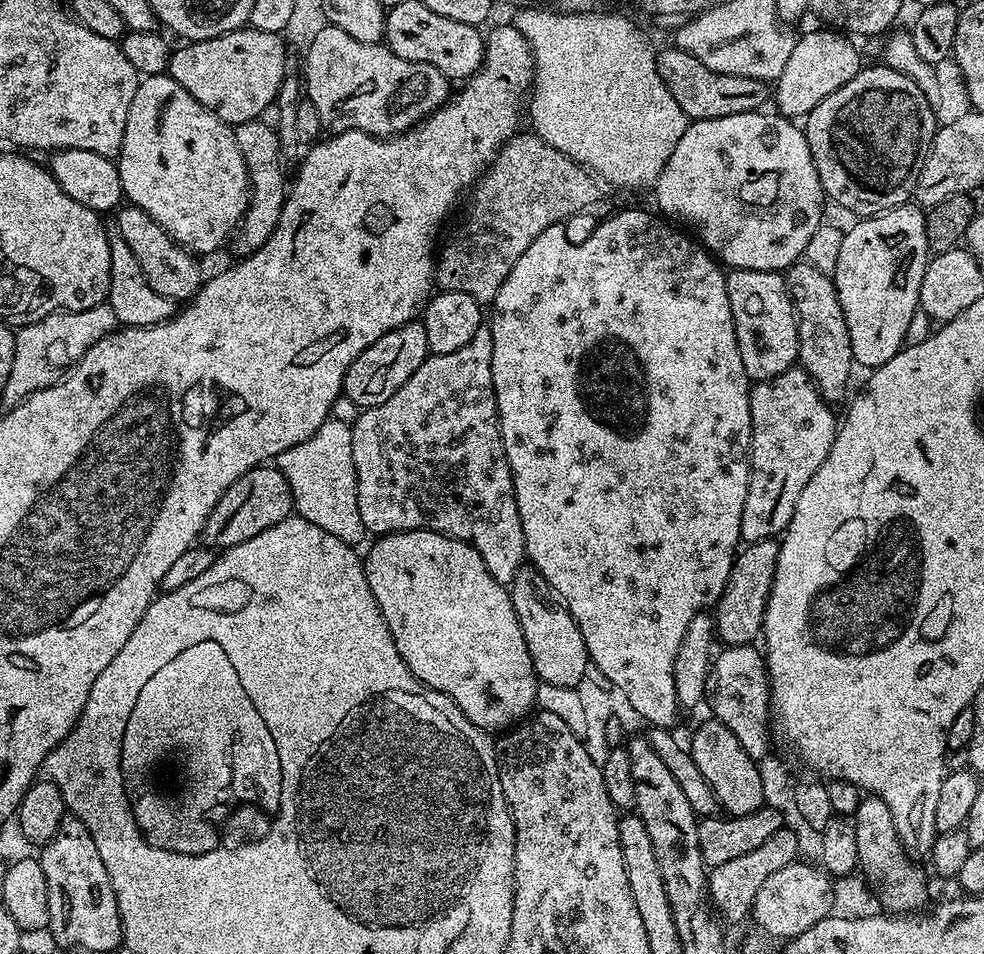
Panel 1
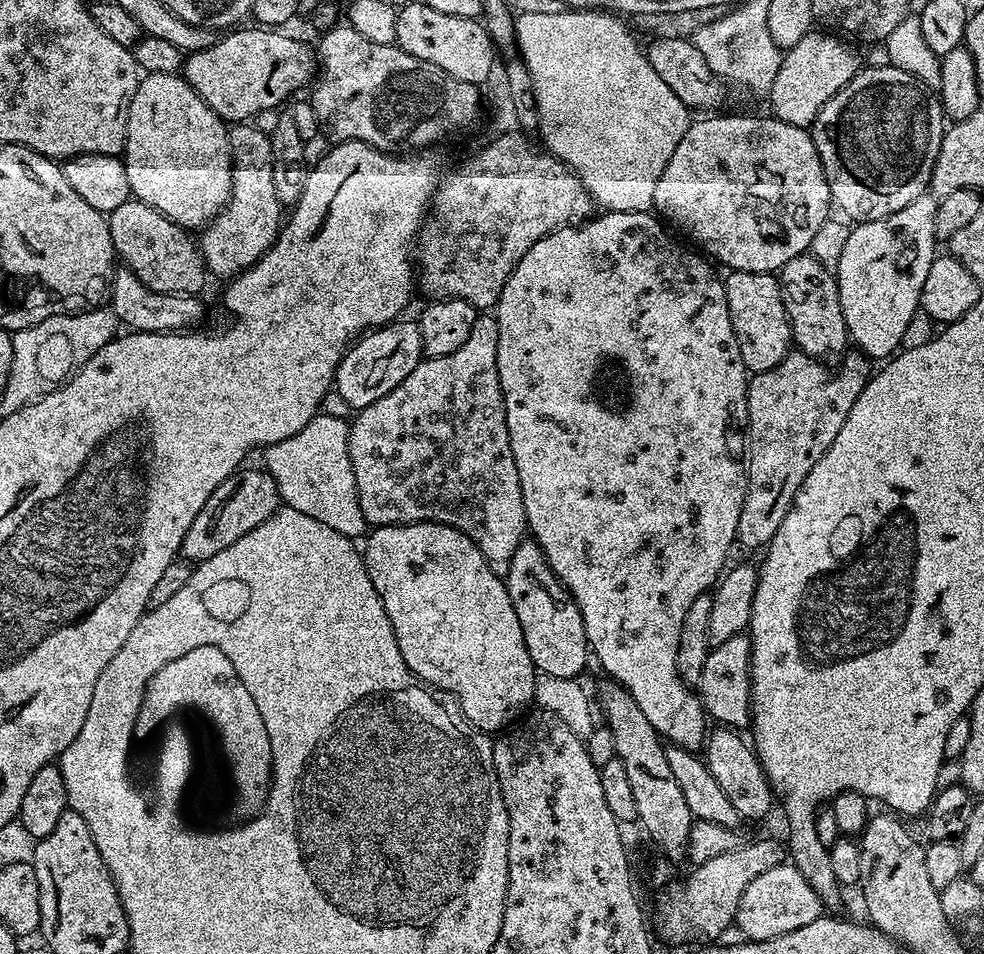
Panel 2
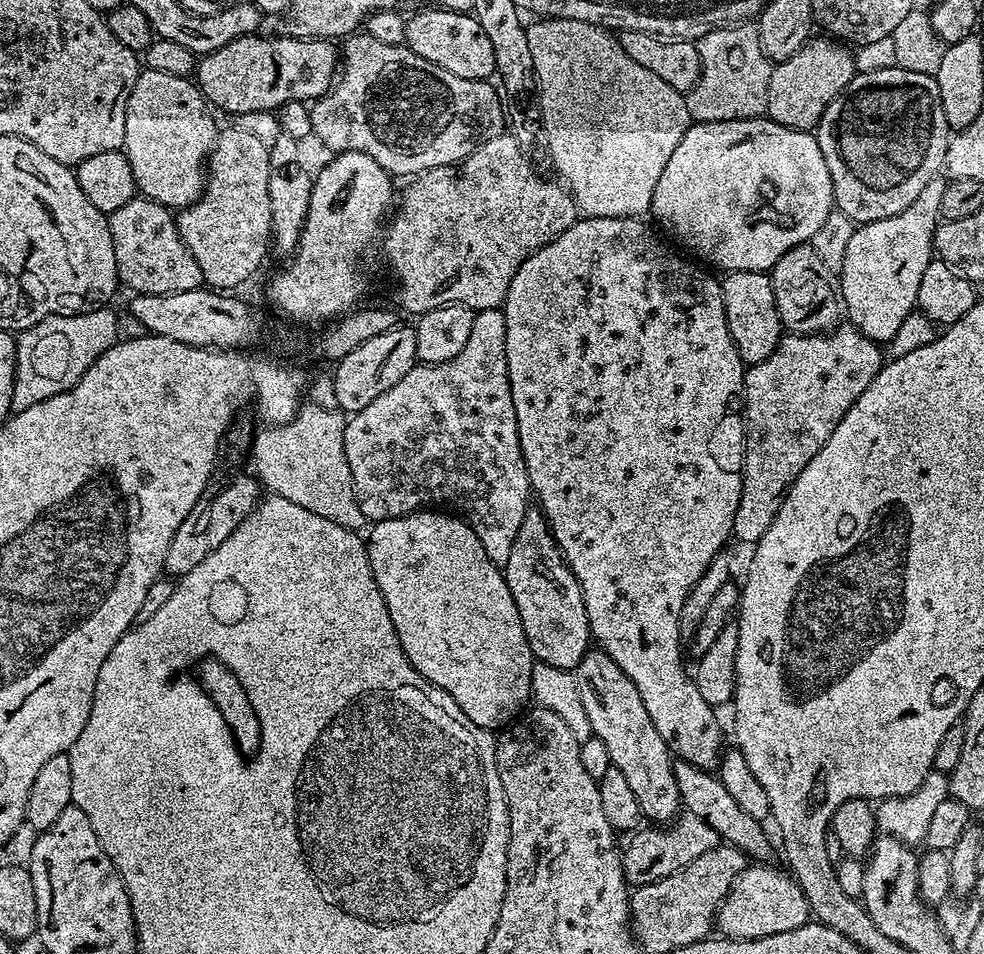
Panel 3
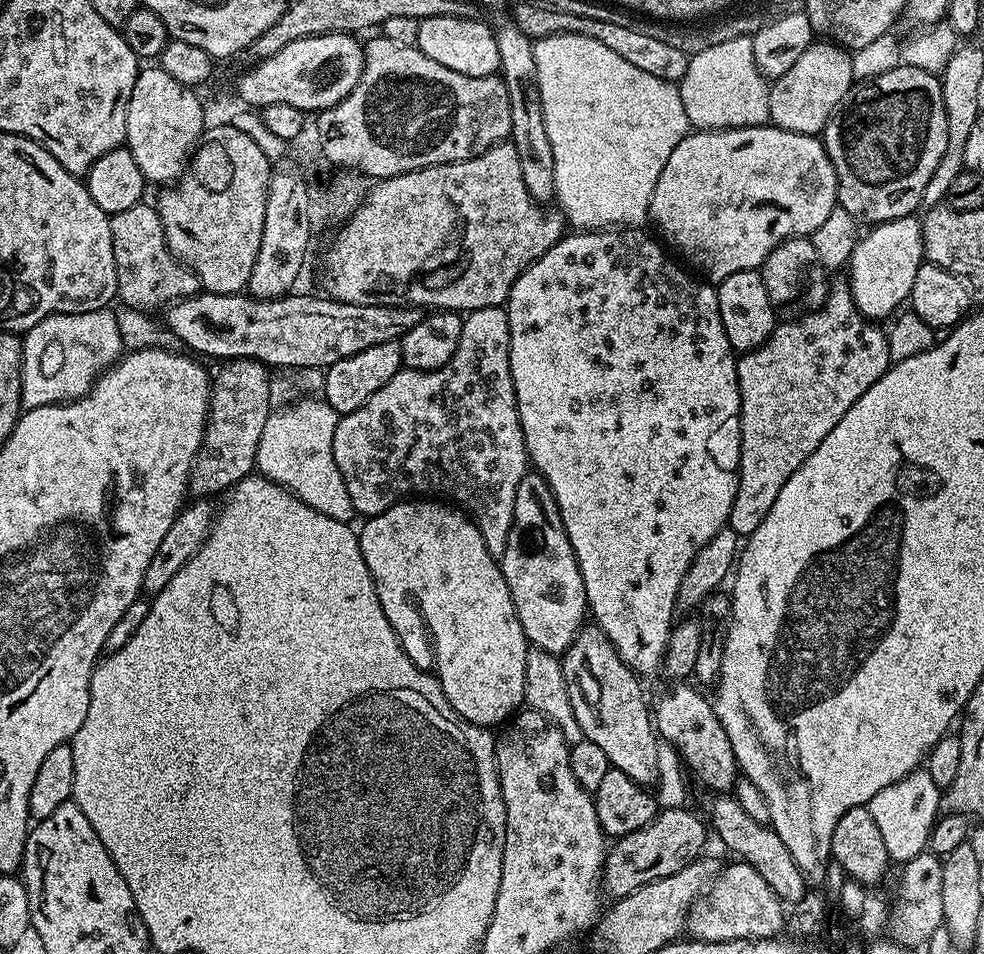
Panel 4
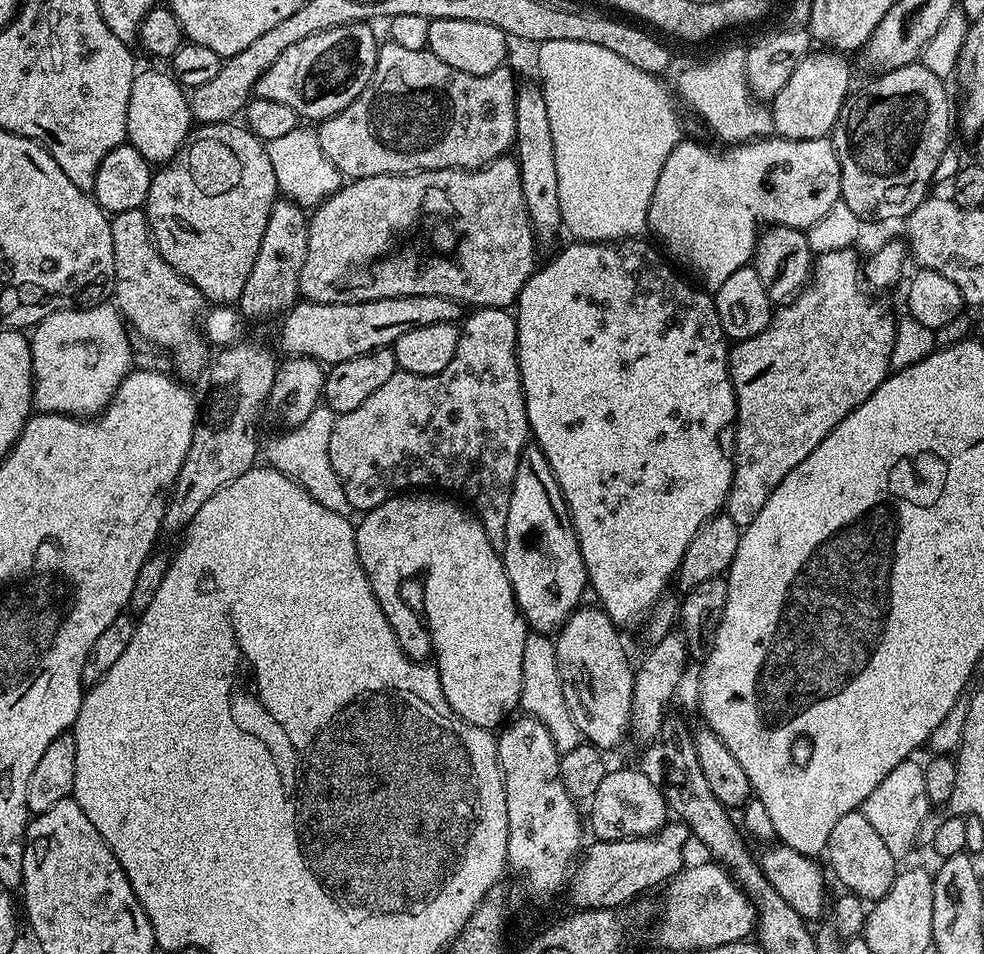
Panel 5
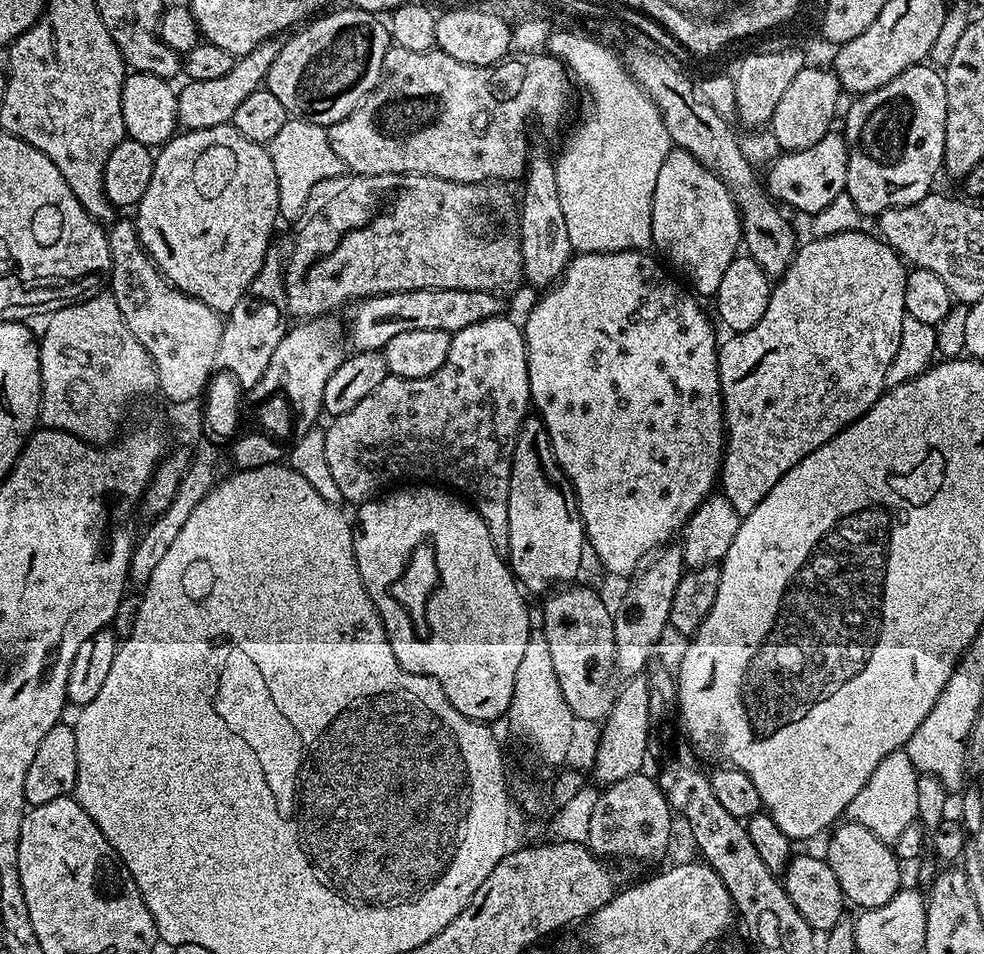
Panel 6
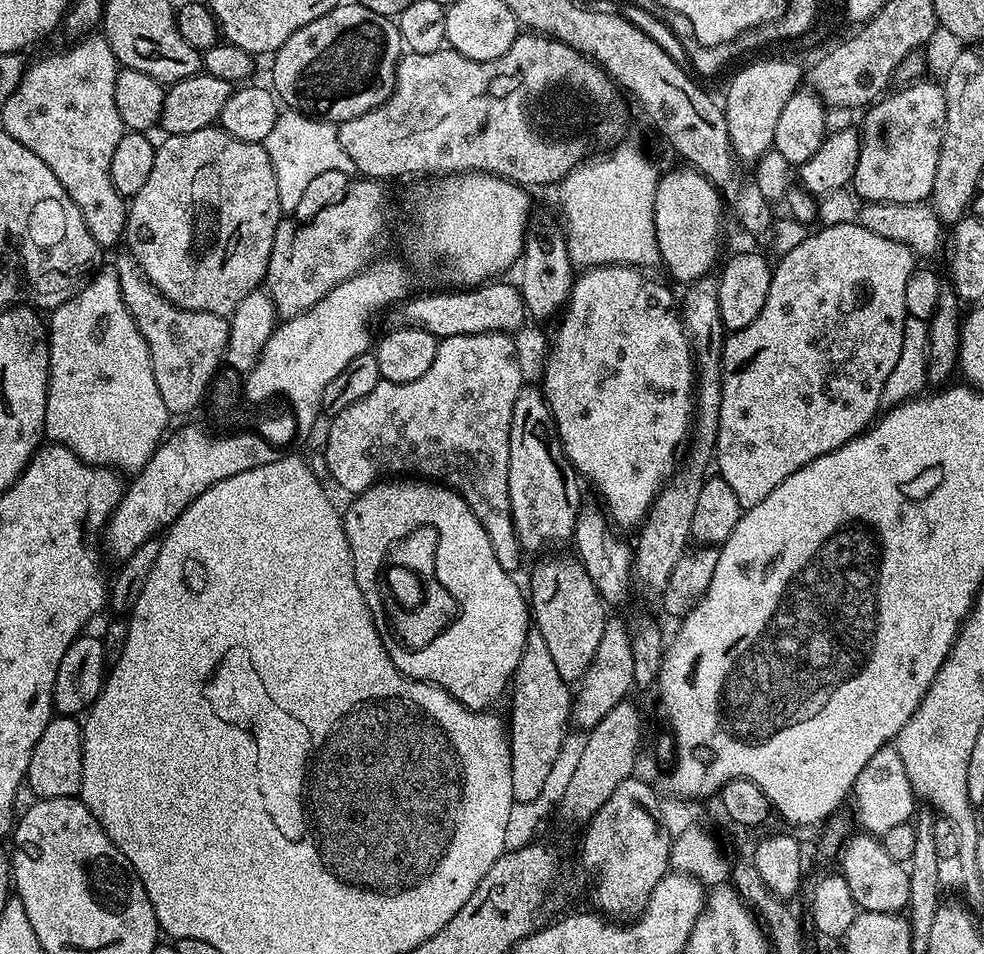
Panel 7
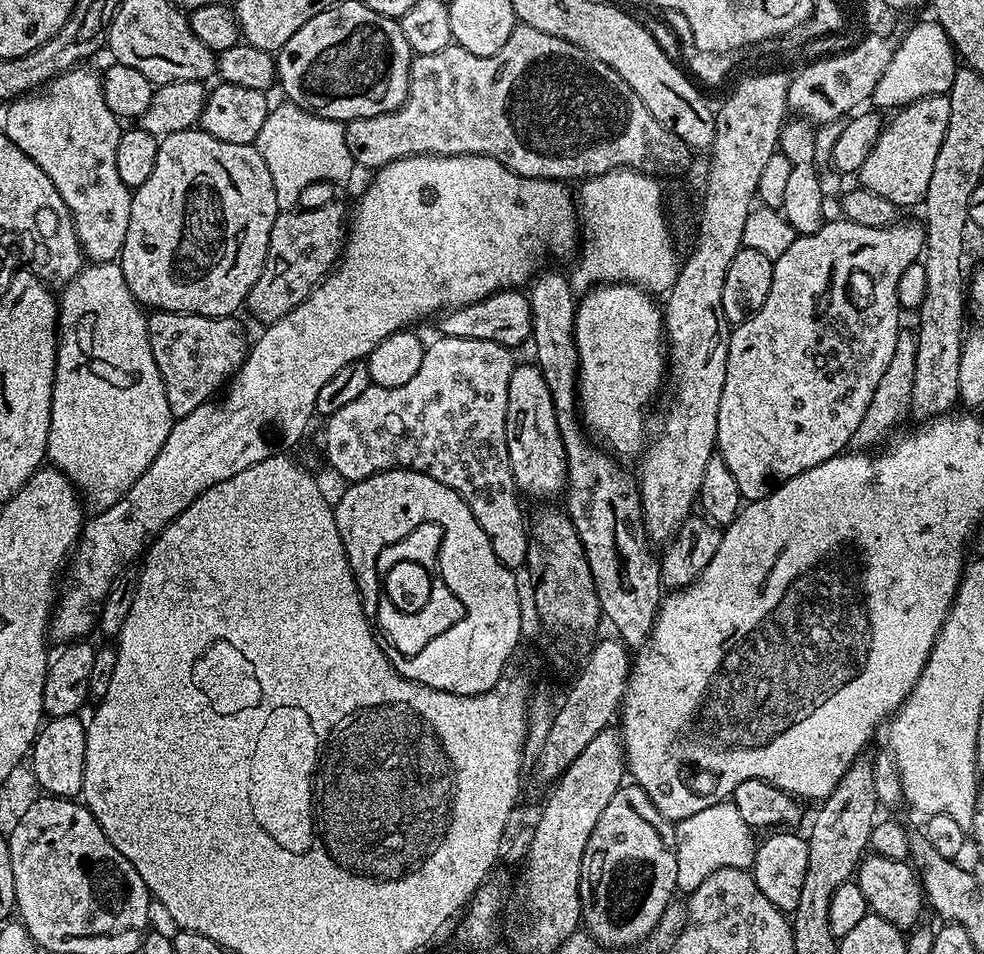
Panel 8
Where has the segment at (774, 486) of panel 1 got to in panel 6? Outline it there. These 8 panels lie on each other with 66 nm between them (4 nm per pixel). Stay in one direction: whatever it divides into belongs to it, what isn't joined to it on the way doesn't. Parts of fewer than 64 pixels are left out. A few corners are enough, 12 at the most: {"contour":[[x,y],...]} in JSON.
{"contour":[[809,239],[718,348],[743,518],[886,391],[902,257]]}

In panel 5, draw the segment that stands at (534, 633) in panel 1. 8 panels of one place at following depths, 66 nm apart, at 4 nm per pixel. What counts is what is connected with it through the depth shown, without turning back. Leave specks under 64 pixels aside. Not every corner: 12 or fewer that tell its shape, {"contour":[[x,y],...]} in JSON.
{"contour":[[522,450],[502,549],[516,605],[555,634],[589,587],[568,503]]}

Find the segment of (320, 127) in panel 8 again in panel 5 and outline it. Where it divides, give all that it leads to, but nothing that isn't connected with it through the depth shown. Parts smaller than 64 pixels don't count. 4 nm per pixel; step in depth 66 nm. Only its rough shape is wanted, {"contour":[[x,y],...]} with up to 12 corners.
{"contour":[[315,131],[267,141],[277,189],[312,210],[342,187]]}

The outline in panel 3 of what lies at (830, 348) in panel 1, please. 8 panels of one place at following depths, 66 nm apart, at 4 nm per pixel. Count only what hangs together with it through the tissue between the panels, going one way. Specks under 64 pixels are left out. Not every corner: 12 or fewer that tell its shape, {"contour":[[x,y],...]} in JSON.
{"contour":[[811,243],[770,269],[780,323],[815,336],[842,316]]}

